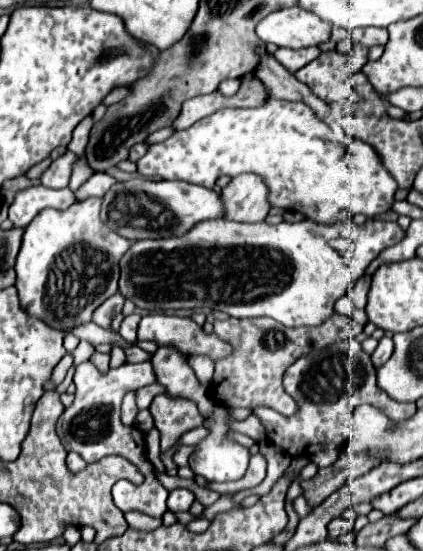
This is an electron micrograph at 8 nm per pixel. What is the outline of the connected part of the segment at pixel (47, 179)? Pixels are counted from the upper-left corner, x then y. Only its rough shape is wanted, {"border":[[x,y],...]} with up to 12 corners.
{"border":[[66,152],[40,176],[46,188],[66,188],[76,154]]}

